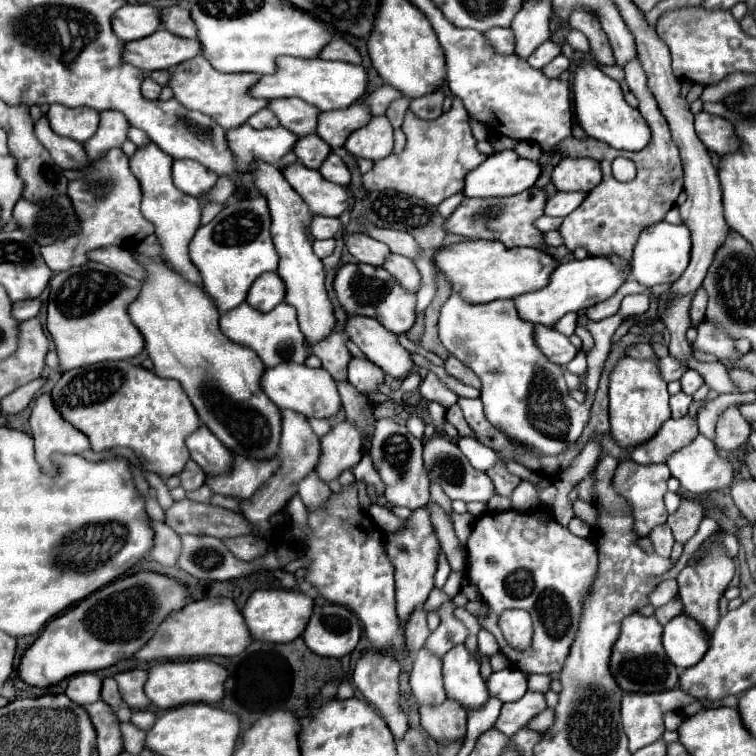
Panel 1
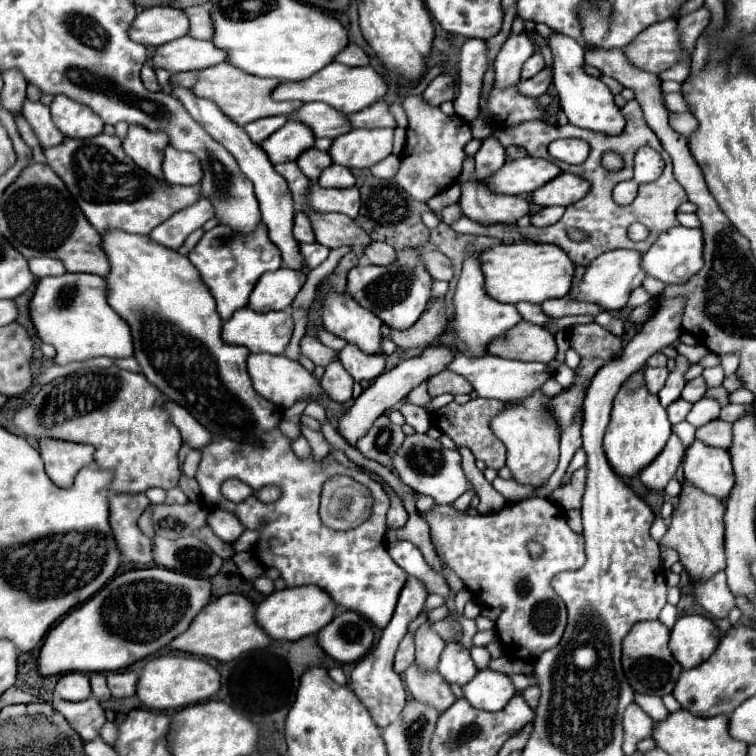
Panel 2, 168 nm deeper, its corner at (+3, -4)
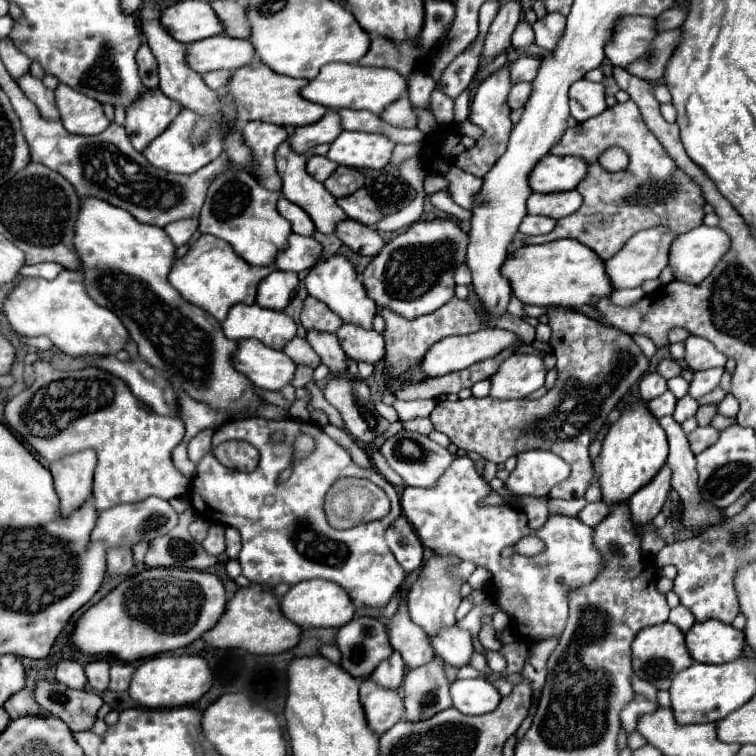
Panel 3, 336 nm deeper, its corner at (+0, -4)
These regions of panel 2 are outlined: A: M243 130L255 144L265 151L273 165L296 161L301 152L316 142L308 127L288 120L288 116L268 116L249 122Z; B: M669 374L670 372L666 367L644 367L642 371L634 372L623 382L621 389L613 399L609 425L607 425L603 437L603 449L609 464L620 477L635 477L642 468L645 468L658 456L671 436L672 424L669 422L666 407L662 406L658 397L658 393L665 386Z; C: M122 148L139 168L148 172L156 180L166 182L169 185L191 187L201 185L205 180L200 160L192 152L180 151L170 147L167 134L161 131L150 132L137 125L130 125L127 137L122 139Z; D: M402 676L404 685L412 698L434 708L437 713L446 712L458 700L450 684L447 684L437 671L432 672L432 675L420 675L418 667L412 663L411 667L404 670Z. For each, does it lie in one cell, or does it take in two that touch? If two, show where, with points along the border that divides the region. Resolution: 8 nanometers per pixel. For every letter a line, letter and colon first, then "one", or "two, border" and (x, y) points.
A: two, border (288, 120), (273, 131), (258, 144)
B: two, border (643, 370), (646, 387), (651, 393), (657, 394)
C: two, border (168, 144), (164, 150), (161, 164), (164, 181)
D: one

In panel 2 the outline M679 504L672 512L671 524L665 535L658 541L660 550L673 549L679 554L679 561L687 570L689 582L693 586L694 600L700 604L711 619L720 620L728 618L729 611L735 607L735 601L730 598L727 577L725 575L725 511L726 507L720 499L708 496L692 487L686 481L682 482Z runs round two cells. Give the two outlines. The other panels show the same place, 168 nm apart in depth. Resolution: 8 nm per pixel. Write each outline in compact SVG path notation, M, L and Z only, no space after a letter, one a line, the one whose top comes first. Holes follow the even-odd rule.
M686 481L682 482L679 504L672 512L671 524L665 531L665 535L658 541L660 550L673 549L679 554L679 561L687 570L691 586L699 585L712 579L717 572L725 571L725 511L726 507L720 499L708 496L692 487Z
M725 571L717 572L712 579L705 583L693 586L694 600L700 604L702 608L708 613L711 619L720 620L728 618L729 611L735 607L735 601L730 598L727 577Z

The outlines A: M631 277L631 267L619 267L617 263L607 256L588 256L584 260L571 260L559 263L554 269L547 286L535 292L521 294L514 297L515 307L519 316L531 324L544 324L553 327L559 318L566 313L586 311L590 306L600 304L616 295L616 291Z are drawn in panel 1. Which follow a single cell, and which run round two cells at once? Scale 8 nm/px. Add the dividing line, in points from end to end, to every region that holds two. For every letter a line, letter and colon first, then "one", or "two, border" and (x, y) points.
A: one

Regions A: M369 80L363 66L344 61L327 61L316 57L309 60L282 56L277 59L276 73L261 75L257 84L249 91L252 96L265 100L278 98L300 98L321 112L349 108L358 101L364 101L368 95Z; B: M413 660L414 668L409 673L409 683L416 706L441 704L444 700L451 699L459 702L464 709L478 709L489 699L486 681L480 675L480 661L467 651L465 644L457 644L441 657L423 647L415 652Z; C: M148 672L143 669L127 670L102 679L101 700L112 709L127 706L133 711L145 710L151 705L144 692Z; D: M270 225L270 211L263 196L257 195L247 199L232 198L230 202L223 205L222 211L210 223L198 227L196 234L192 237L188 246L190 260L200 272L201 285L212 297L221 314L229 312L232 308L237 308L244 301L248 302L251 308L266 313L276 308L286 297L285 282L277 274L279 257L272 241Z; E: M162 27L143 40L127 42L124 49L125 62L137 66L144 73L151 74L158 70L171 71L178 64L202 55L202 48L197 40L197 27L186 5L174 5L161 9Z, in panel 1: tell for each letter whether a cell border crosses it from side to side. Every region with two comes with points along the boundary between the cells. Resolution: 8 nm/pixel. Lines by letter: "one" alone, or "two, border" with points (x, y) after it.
A: one
B: two, border (441, 657), (441, 676), (447, 698)
C: two, border (113, 676), (118, 691), (124, 705)
D: two, border (276, 271), (268, 270), (262, 273), (249, 287), (245, 301)
E: two, border (160, 27), (181, 37), (196, 39)

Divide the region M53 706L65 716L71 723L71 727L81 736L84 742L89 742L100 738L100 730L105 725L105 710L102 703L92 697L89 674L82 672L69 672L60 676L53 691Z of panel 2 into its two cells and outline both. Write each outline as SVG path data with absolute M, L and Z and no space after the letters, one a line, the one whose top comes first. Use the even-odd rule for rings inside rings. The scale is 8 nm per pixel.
M69 672L60 676L53 691L53 700L81 702L92 697L89 674Z
M95 697L81 702L51 700L53 706L71 723L71 727L81 736L84 742L100 738L100 730L105 725L105 710Z

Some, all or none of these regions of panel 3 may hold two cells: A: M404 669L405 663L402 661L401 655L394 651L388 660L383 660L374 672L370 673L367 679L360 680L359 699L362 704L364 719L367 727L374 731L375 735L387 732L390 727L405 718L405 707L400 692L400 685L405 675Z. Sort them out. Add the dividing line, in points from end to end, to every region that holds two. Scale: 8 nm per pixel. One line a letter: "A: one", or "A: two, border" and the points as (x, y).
A: two, border (367, 679), (373, 680), (379, 686), (388, 690), (399, 691)

